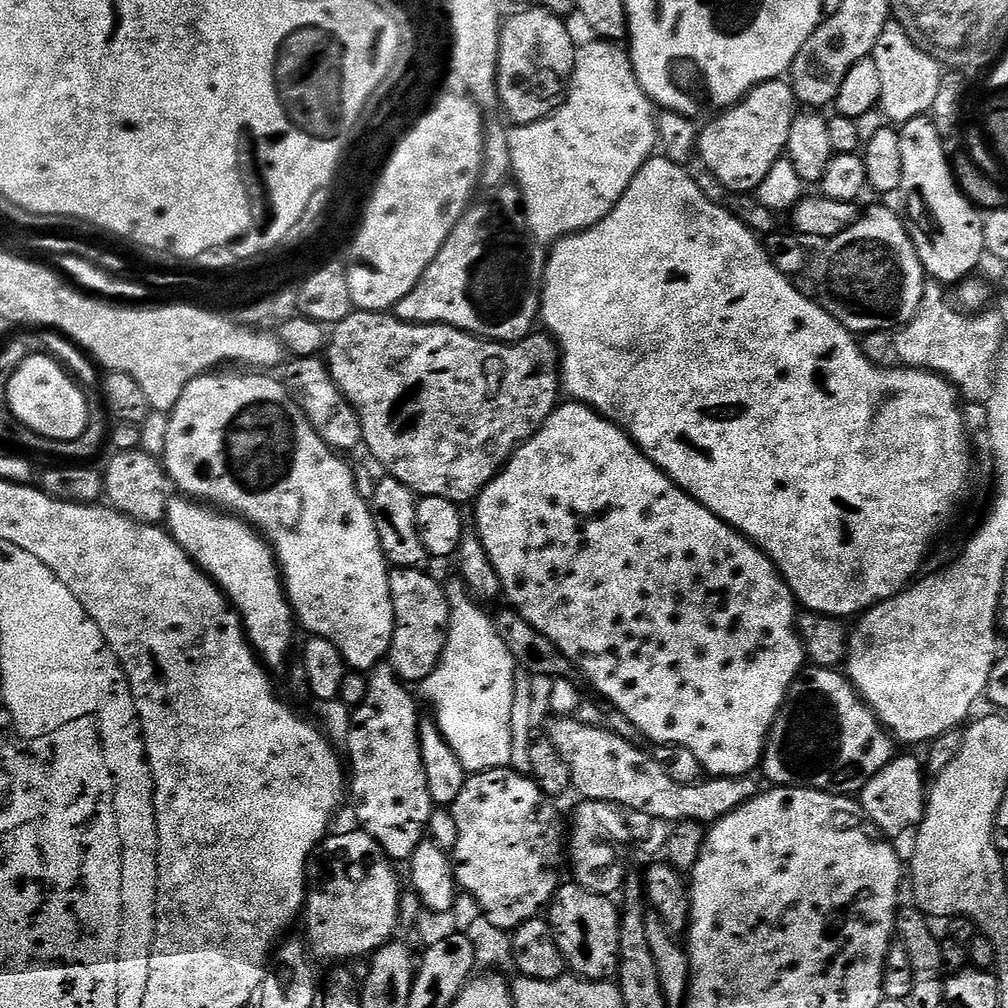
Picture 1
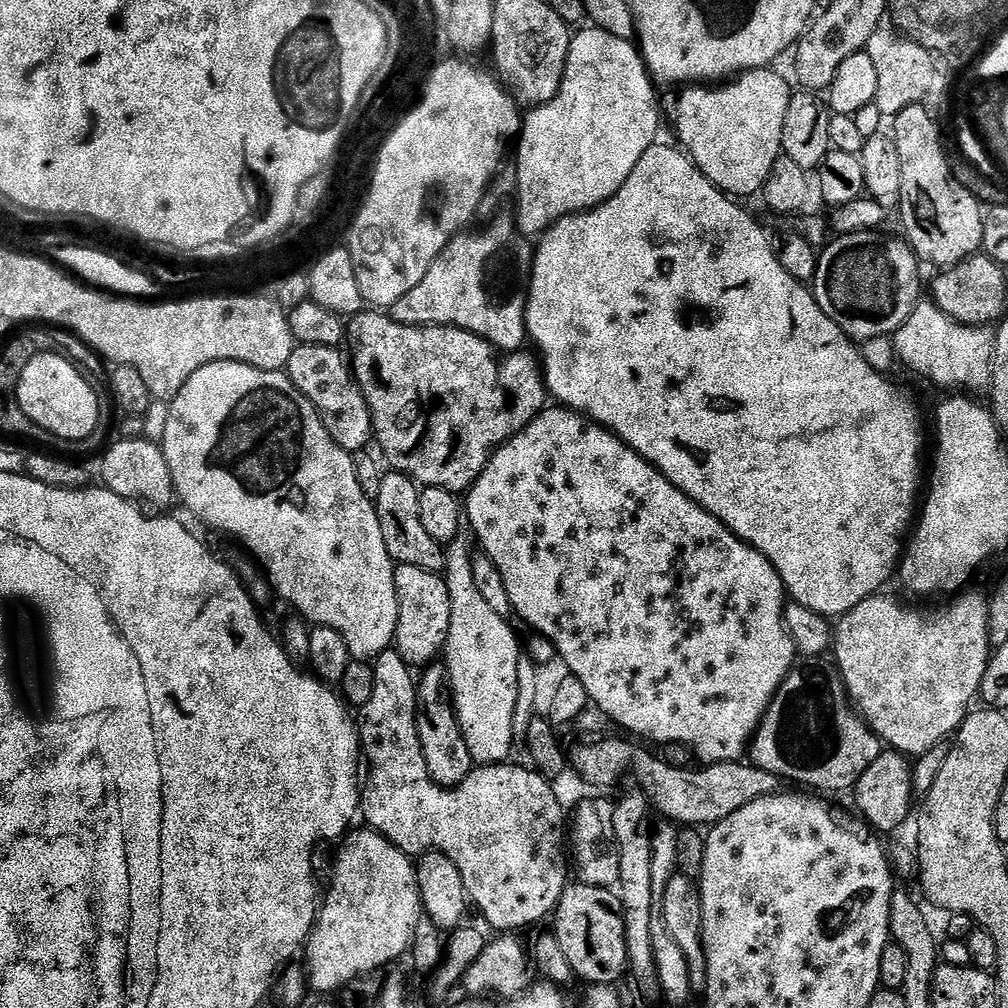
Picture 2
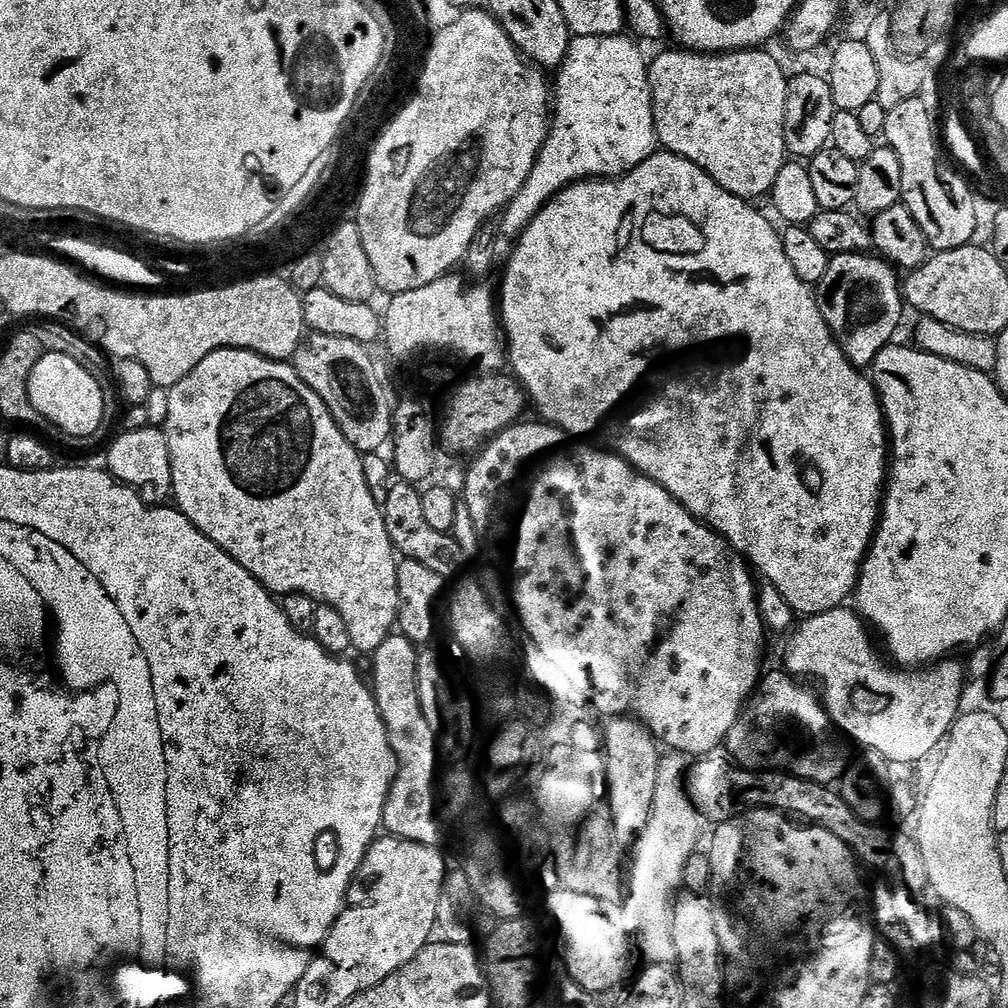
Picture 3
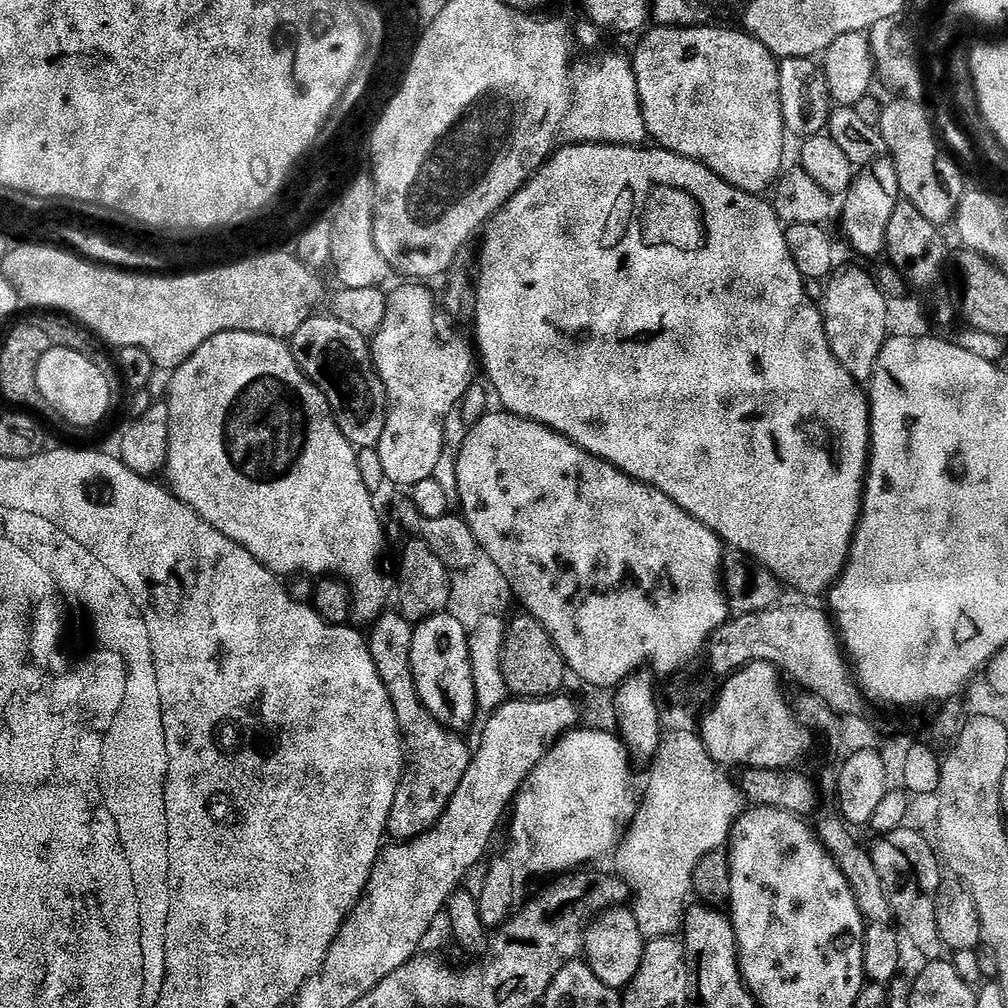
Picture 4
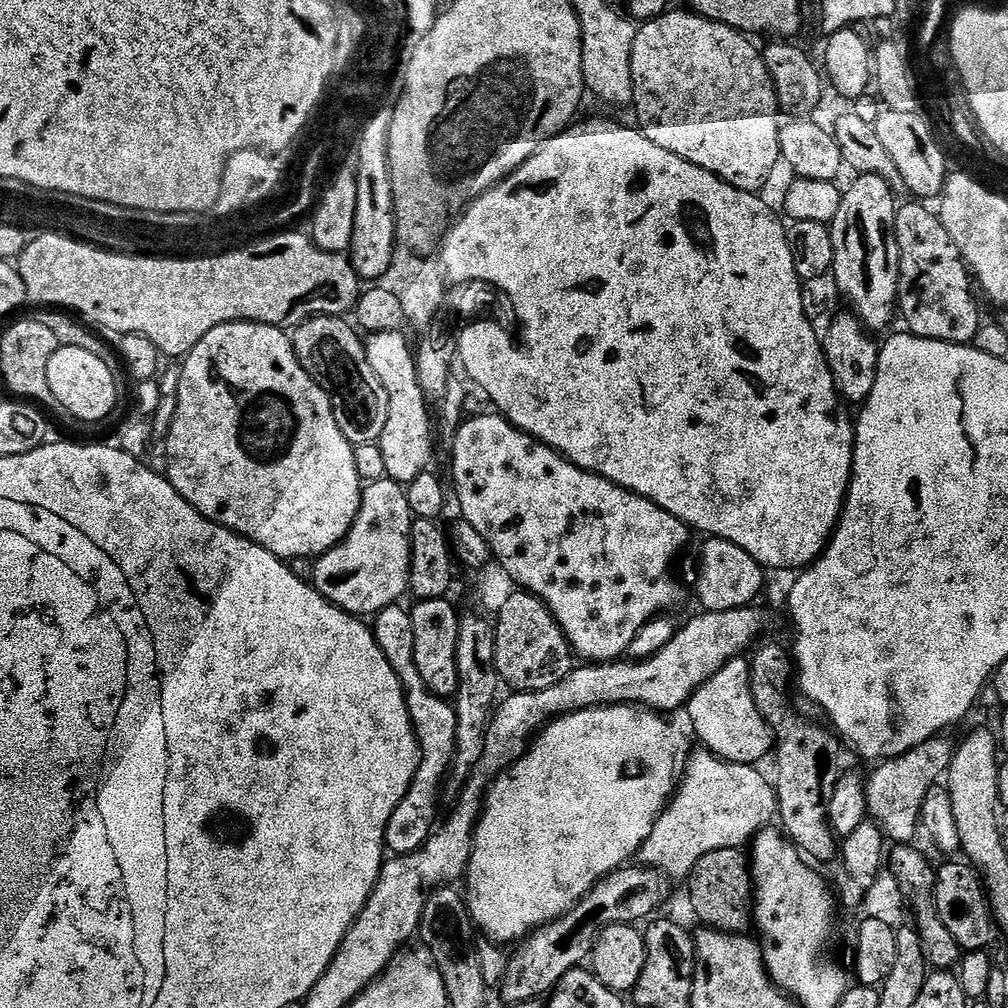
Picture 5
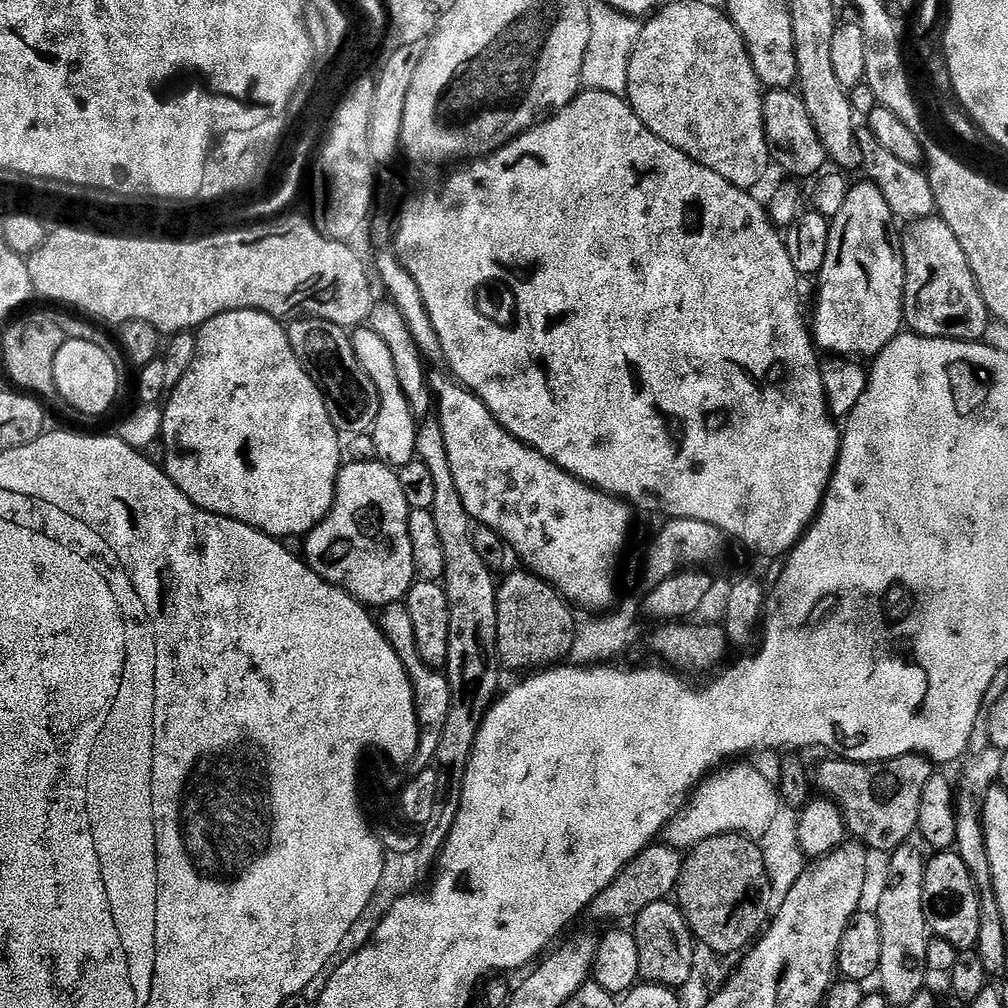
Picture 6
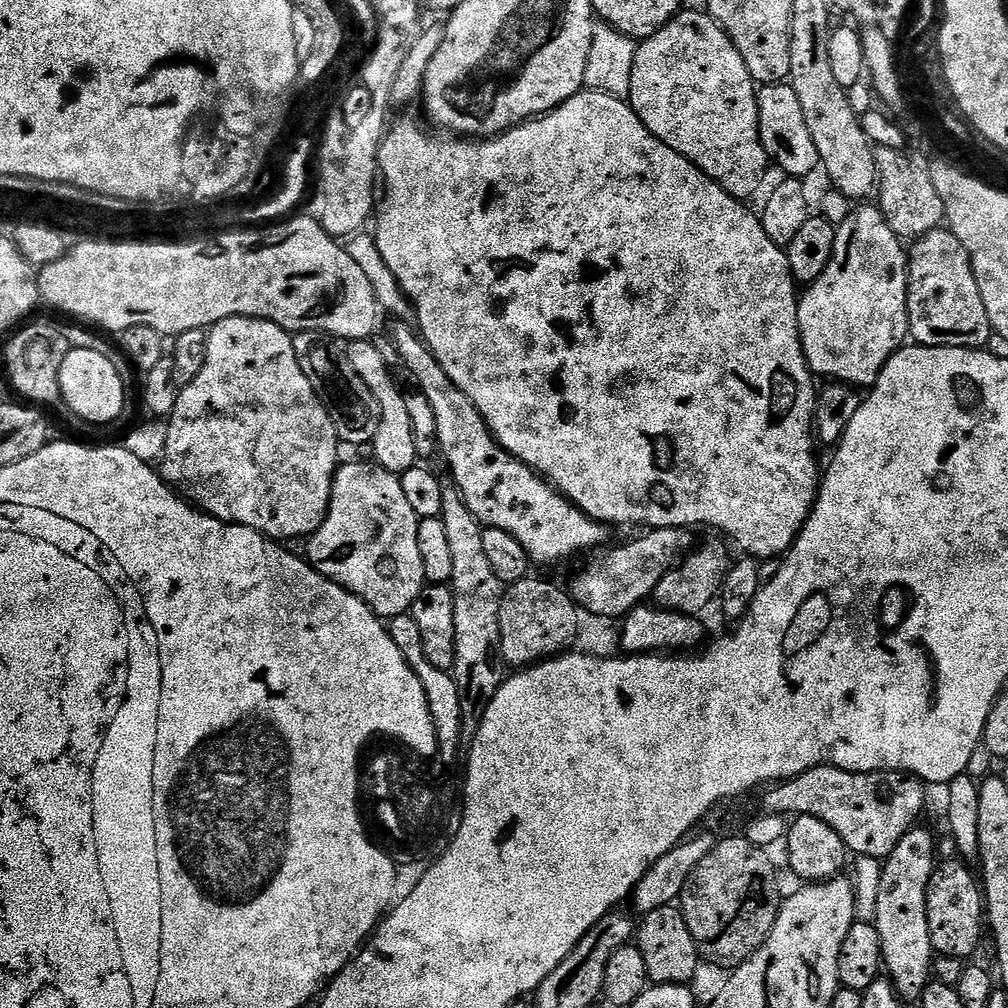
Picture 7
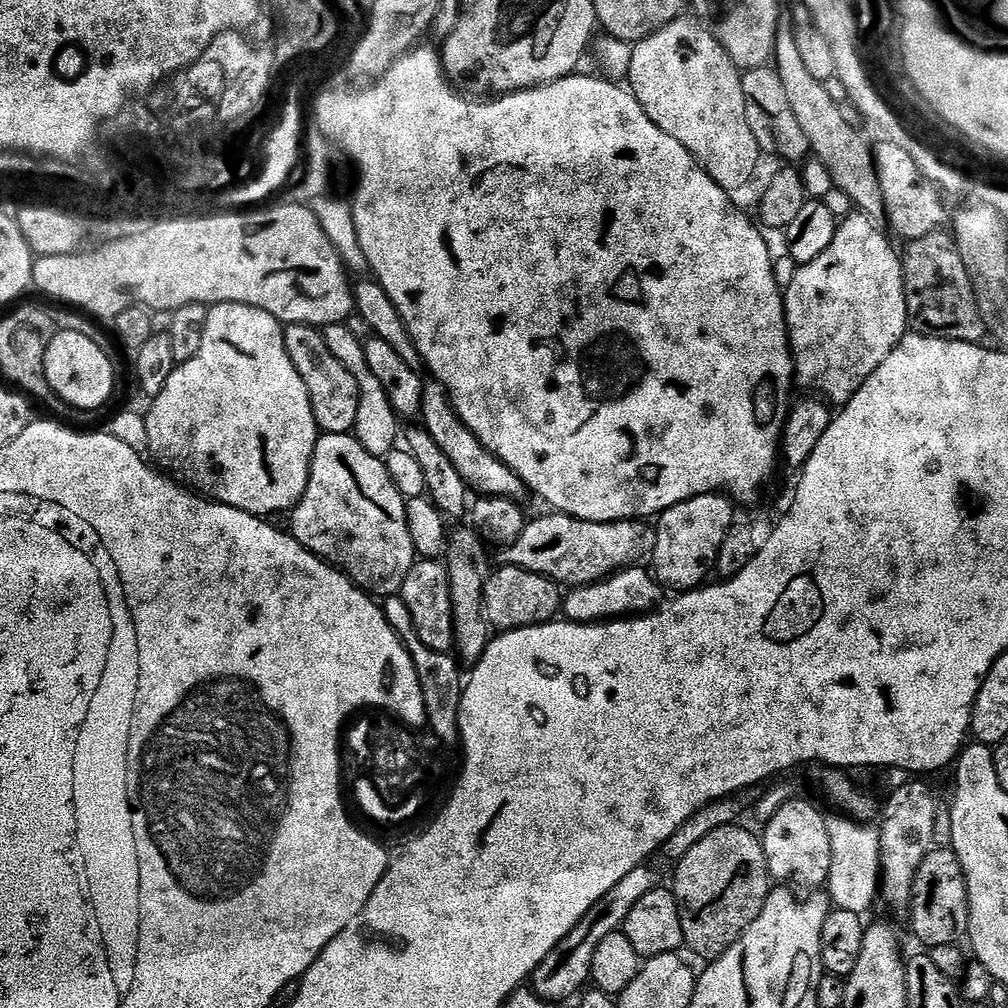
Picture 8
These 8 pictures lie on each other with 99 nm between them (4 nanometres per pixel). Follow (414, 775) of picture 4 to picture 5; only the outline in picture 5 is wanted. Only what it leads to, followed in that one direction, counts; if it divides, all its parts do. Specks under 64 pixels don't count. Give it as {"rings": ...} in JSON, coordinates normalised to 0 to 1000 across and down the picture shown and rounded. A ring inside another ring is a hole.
{"rings":[[[388,599],[371,612],[368,624],[383,657],[387,657],[391,669],[395,671],[395,677],[399,677],[405,707],[413,725],[413,734],[417,738],[417,759],[411,768],[411,776],[407,784],[403,784],[403,792],[395,796],[395,804],[391,804],[381,828],[386,846],[406,849],[416,843],[434,816],[433,797],[438,793],[441,771],[452,750],[452,704],[441,691],[432,690],[425,684],[423,677],[419,677],[419,669],[415,669],[415,661],[411,661],[411,617],[404,602]]]}

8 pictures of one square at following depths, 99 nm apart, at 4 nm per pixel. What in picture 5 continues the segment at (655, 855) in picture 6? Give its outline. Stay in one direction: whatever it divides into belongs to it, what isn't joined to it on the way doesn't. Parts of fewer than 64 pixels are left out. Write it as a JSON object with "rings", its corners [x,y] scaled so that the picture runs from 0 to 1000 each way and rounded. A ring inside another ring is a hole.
{"rings":[[[627,860],[598,869],[561,909],[533,921],[511,941],[512,945],[507,945],[500,974],[494,981],[502,995],[515,998],[523,992],[543,989],[563,963],[576,959],[586,949],[595,924],[606,917],[631,919],[634,913],[642,914],[648,908],[646,905],[663,889],[664,874],[653,861]]]}

